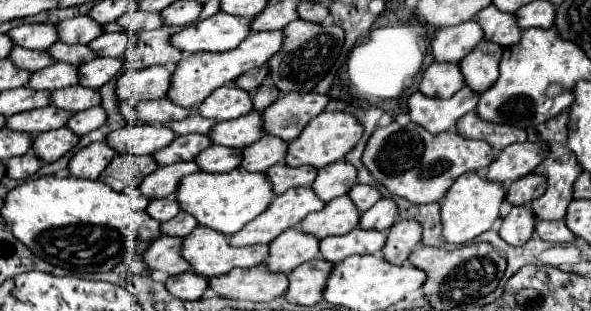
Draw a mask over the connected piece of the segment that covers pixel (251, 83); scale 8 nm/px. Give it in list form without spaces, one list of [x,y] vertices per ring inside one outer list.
[[[261,66],[257,70],[249,70],[249,72],[241,74],[241,78],[237,78],[235,84],[239,88],[243,88],[243,90],[247,90],[247,92],[253,94],[257,90],[257,86],[261,86],[261,82],[267,80],[267,76],[269,76],[269,68],[267,66]]]

